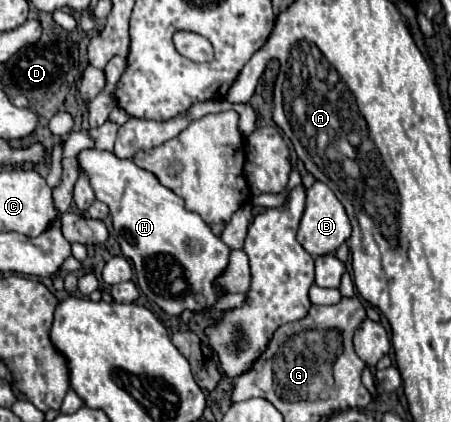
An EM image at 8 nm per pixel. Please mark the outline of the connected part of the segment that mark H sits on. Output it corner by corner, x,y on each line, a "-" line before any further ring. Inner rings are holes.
84,149
78,153
78,169
90,179
90,185
96,193
96,199
106,203
110,209
110,217
114,223
114,233
122,247
122,253
134,263
138,287
144,295
160,305
168,315
180,315
184,309
198,311
212,305
218,295
214,293
214,279
226,269
230,249
218,239
208,225
200,219
198,213
184,209
184,199
178,197
174,191
164,187
154,173
140,169
132,159
120,159
112,151
98,151
98,149
-
174,281
182,281
184,293
176,293

